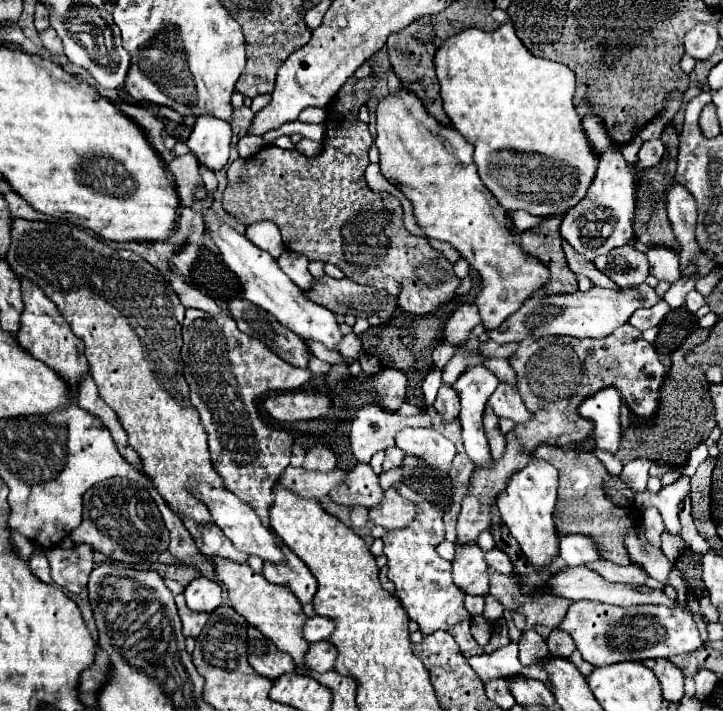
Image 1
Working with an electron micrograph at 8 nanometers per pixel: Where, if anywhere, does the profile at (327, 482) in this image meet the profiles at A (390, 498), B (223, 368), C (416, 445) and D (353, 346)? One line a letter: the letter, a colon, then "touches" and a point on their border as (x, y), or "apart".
A: apart
B: touches (280, 472)
C: apart
D: apart

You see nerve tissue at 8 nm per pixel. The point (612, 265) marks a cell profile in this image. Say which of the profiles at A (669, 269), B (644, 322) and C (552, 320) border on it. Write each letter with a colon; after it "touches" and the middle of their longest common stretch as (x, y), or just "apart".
A: touches (648, 263)
B: apart
C: touches (631, 287)

